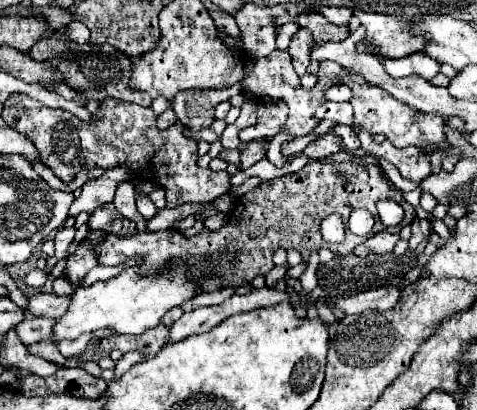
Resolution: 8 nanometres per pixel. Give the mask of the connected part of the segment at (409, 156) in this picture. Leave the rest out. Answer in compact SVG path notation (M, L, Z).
M368 132L358 134L358 138L364 150L390 160L406 180L412 180L418 184L420 180L424 180L424 176L432 174L430 156L426 156L422 148L396 148L388 144L388 140L382 144L376 144Z

